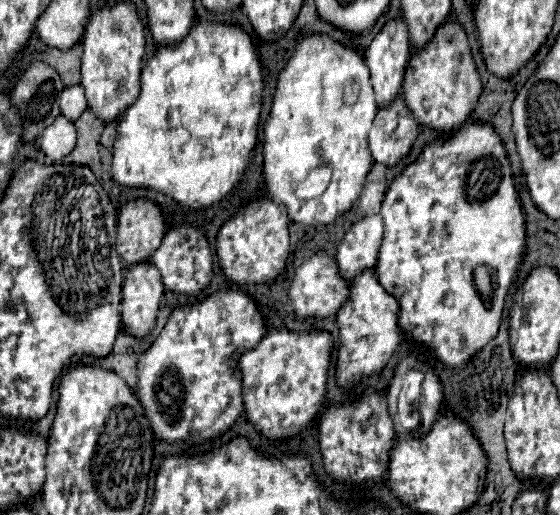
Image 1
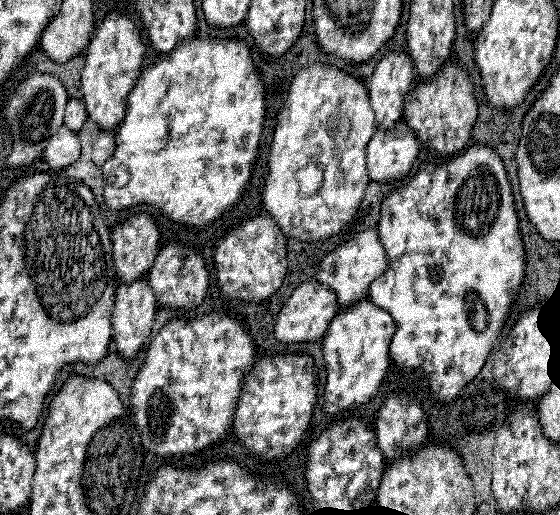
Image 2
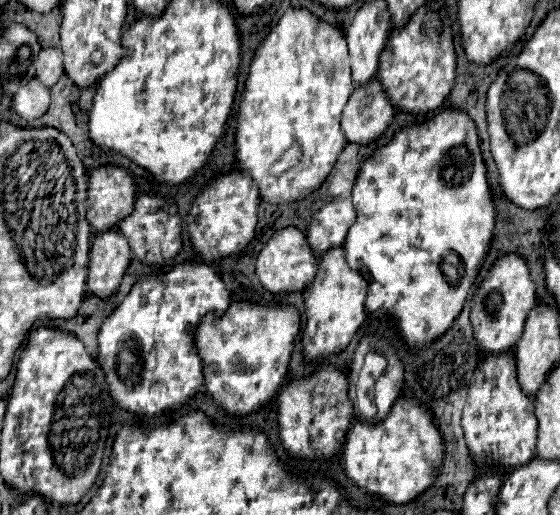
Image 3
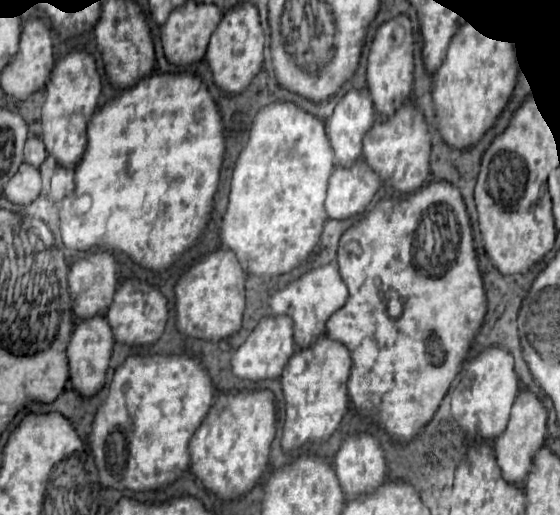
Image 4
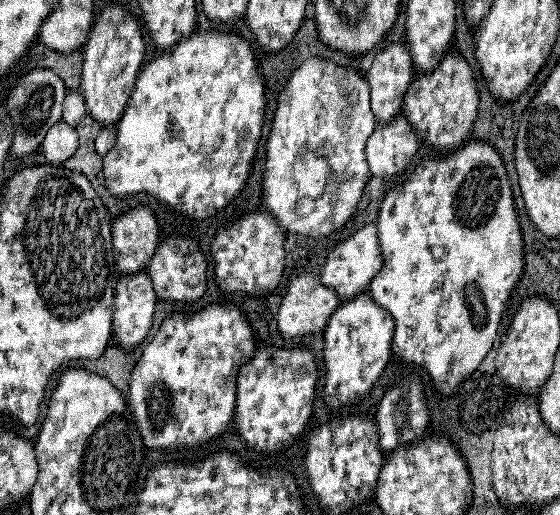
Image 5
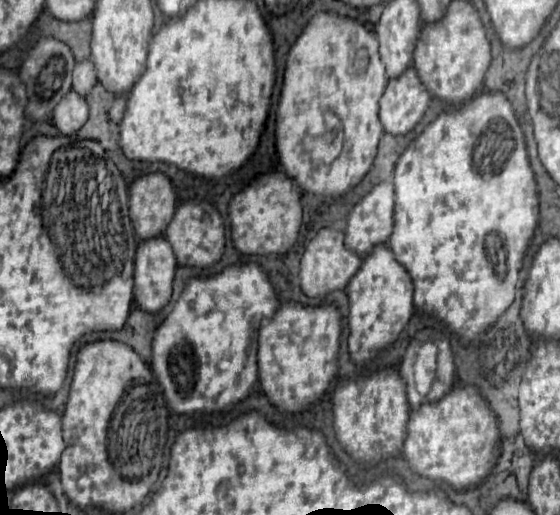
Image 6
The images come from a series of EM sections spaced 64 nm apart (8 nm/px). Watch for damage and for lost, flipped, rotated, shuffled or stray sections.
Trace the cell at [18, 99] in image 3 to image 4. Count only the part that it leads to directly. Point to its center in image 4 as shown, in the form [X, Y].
[25, 188]

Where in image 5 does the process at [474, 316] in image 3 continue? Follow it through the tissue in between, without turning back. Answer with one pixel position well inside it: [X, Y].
[525, 360]

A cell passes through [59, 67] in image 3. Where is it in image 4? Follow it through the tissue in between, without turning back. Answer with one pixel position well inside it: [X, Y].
[35, 153]

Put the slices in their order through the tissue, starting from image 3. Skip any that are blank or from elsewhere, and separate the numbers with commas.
3, 1, 6, 5, 2, 4

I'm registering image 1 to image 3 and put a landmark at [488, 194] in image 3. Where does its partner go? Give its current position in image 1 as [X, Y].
[517, 201]

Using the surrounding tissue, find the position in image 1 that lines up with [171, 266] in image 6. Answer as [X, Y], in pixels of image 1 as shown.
[159, 298]

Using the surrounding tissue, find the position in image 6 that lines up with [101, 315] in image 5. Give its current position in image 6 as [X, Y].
[122, 288]

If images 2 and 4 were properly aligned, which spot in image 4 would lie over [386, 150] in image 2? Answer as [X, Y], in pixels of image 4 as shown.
[345, 181]

